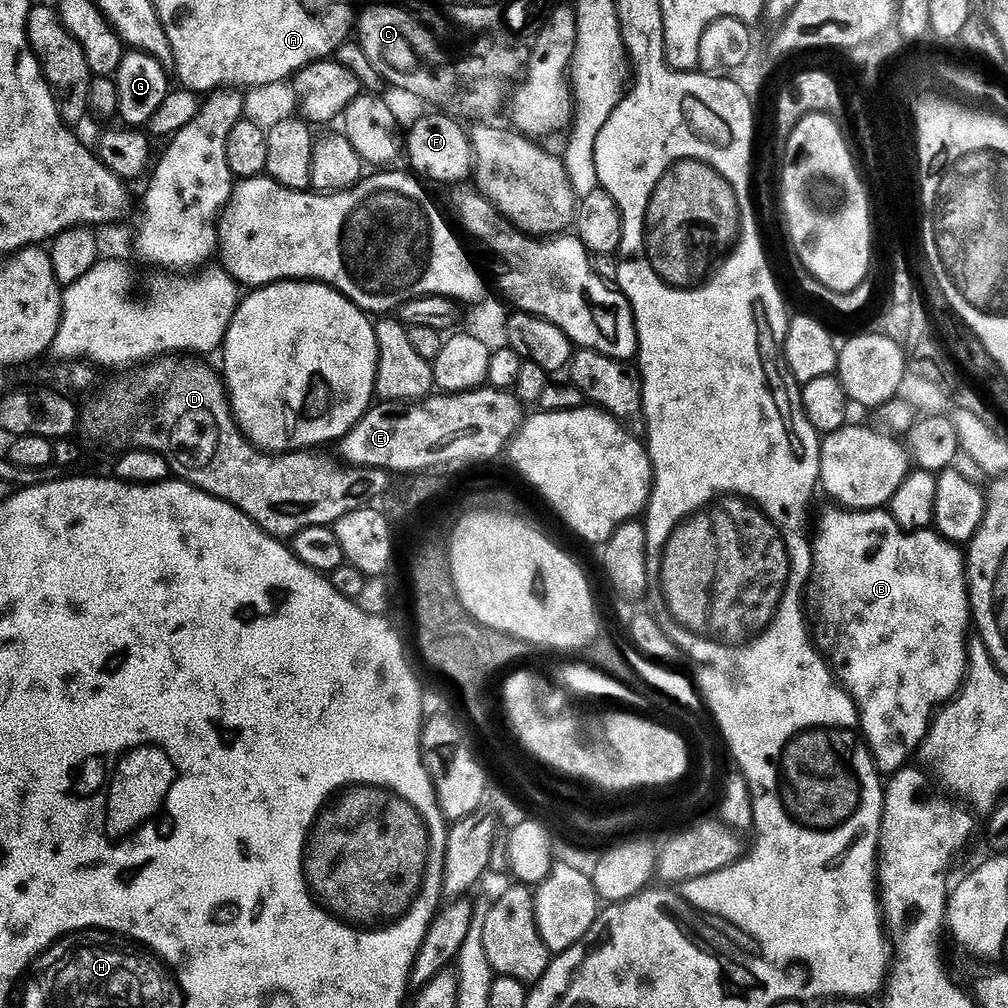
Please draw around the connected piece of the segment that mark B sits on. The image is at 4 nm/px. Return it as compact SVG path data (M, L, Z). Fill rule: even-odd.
M832 506L832 509L814 528L812 546L812 578L806 589L806 612L810 617L810 632L818 641L821 653L830 661L830 667L845 692L851 696L860 712L860 731L864 743L871 750L876 760L876 767L884 774L895 774L909 763L908 760L920 748L920 743L928 736L928 727L932 724L932 715L943 709L963 689L970 667L970 632L966 618L974 618L974 612L966 612L964 602L956 602L954 592L960 592L960 572L966 567L966 556L959 552L953 541L932 530L909 532L892 516L888 510L853 510L843 506ZM938 584L944 584L938 592Z

